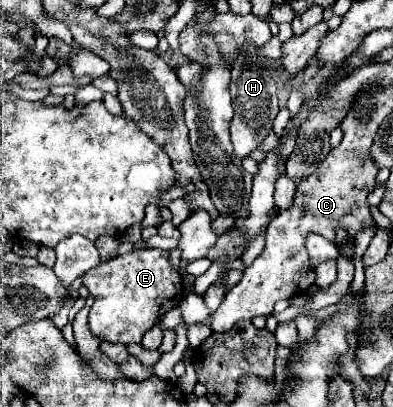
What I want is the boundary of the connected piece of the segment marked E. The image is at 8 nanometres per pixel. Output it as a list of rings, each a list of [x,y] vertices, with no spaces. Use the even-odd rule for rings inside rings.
[[[139,249],[119,255],[83,275],[83,285],[93,297],[89,311],[91,333],[111,343],[141,343],[143,335],[169,309],[177,307],[185,295],[185,287],[177,269],[169,263],[169,253],[161,249]]]

